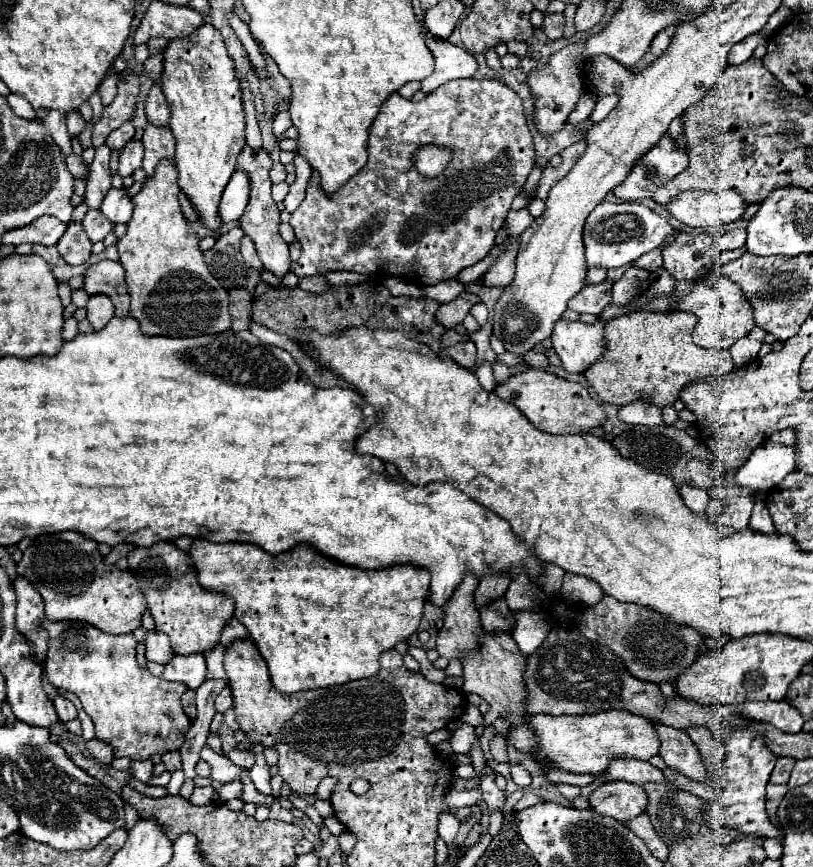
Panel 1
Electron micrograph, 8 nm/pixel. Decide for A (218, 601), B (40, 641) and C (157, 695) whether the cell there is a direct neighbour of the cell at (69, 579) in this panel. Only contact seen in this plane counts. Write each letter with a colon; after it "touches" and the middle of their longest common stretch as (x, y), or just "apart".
A: touches (139, 587)
B: touches (36, 590)
C: touches (88, 623)

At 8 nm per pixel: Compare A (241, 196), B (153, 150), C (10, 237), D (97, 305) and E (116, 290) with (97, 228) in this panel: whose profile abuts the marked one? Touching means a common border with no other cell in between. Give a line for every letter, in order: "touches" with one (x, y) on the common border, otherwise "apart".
A: apart
B: apart
C: apart
D: apart
E: apart

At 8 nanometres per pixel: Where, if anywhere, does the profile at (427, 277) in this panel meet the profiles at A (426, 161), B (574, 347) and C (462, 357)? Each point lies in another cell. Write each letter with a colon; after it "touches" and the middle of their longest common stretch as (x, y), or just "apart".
A: touches (445, 166)
B: apart
C: apart

